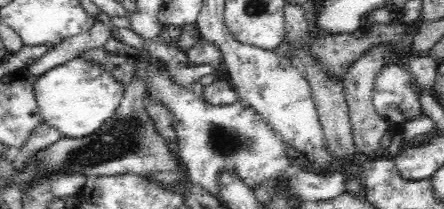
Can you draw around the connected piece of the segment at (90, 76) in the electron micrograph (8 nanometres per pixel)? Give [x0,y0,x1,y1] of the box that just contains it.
[34,56,125,138]

